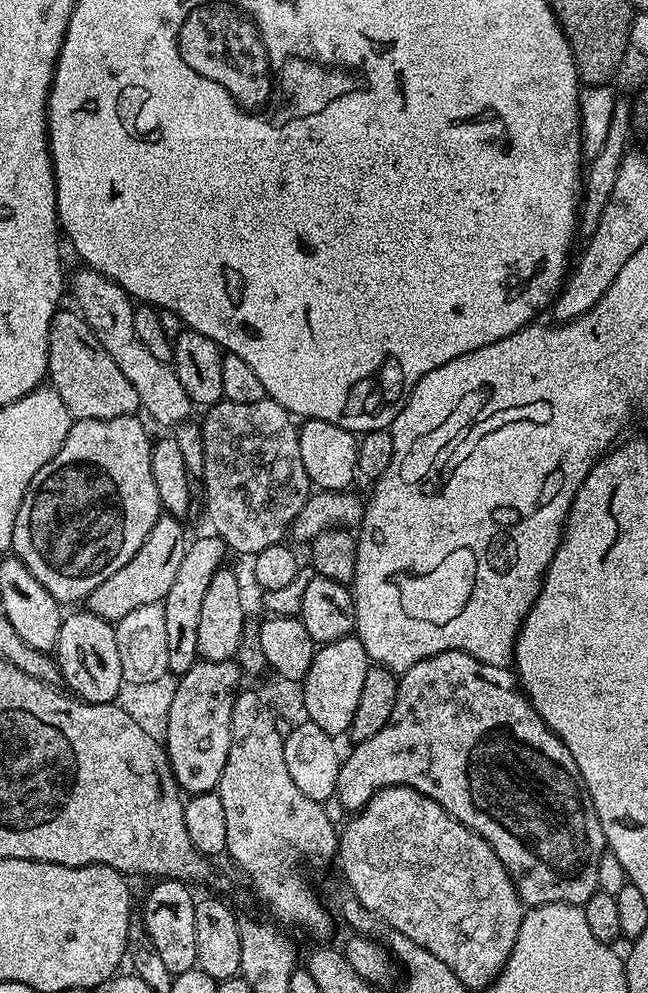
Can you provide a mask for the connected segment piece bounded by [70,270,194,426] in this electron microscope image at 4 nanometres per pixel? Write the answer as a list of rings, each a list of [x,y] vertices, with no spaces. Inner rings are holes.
[[[83,270],[70,280],[70,296],[76,299],[75,307],[82,313],[84,321],[94,330],[94,334],[102,342],[106,354],[118,362],[118,370],[126,374],[126,382],[138,390],[141,409],[149,412],[160,424],[175,426],[184,423],[193,415],[194,405],[192,399],[182,390],[182,382],[178,382],[178,374],[171,364],[158,362],[146,346],[134,334],[134,314],[132,309],[134,301],[127,292],[122,290],[110,278],[101,272]]]

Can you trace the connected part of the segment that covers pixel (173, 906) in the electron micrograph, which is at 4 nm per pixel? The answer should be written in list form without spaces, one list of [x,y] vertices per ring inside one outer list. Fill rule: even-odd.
[[[164,878],[148,892],[148,897],[144,900],[144,917],[142,923],[148,929],[148,936],[154,942],[154,950],[158,950],[162,962],[166,965],[166,970],[170,970],[173,976],[186,974],[186,970],[197,967],[198,958],[198,937],[194,931],[194,910],[196,909],[197,897],[192,896],[193,890],[187,883],[178,879]]]

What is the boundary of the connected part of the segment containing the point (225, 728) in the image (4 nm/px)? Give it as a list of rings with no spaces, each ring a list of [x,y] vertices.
[[[197,659],[196,664],[179,677],[169,708],[166,751],[172,777],[185,793],[206,793],[219,785],[230,754],[230,718],[242,688],[240,676],[242,668],[235,659],[222,662]]]

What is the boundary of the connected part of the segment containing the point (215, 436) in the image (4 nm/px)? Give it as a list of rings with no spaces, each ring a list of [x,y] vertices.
[[[267,398],[252,403],[224,399],[205,412],[204,420],[200,422],[203,430],[203,474],[200,478],[204,483],[211,529],[231,551],[256,555],[285,539],[284,534],[287,535],[312,493],[312,483],[298,447],[297,423],[280,403]]]

